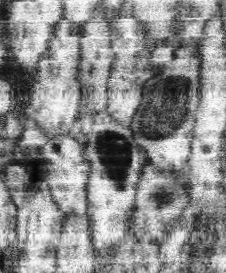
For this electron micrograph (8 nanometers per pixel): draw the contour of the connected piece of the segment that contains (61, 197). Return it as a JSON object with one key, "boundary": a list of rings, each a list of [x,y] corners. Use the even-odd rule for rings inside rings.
{"boundary":[[[69,134],[52,137],[44,144],[40,151],[42,160],[47,163],[48,181],[45,185],[54,204],[65,218],[72,216],[84,217],[87,214],[86,184],[89,179],[90,165],[82,154],[82,145]]]}

